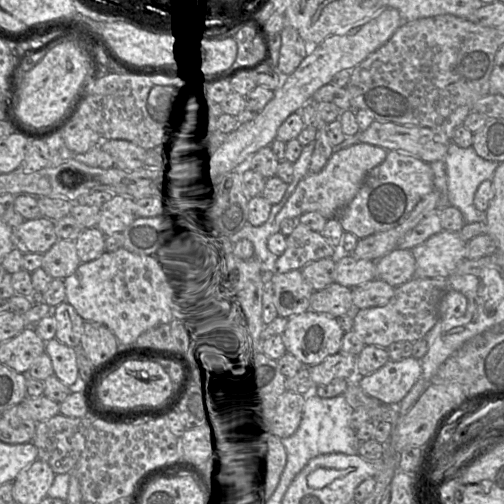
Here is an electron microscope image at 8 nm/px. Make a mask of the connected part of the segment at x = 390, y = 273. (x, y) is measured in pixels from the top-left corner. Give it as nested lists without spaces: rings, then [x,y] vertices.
[[[396,248],[376,261],[376,278],[393,288],[415,276],[415,260],[411,250]]]

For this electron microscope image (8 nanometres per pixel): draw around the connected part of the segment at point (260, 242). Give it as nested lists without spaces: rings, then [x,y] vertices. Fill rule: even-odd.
[[[267,220],[261,226],[252,226],[246,224],[238,236],[233,236],[234,242],[240,239],[246,239],[253,244],[255,257],[262,263],[262,273],[270,272],[274,274],[274,265],[278,256],[271,254],[267,248],[267,241],[269,237],[274,234],[274,221]]]

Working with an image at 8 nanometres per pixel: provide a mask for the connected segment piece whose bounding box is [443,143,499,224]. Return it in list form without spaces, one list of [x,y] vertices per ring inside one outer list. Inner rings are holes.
[[[454,143],[449,145],[443,163],[449,206],[462,213],[465,224],[485,222],[485,212],[475,207],[474,196],[483,181],[491,180],[499,163],[481,158],[472,147],[460,148]]]

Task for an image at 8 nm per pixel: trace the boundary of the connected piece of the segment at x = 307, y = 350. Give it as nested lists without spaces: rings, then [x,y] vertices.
[[[308,310],[289,318],[281,336],[286,352],[310,367],[338,353],[344,333],[338,319]]]

